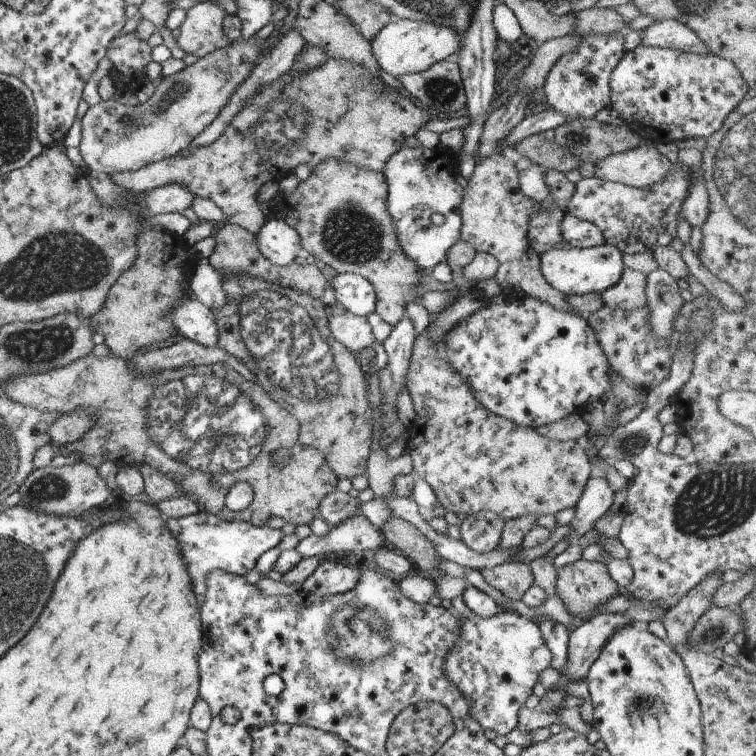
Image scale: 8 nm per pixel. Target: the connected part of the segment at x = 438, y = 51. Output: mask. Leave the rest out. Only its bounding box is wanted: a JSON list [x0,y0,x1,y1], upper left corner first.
[370,19,460,79]

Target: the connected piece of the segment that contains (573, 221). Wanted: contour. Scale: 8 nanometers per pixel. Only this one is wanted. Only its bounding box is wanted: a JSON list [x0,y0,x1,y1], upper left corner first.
[559,212,604,248]

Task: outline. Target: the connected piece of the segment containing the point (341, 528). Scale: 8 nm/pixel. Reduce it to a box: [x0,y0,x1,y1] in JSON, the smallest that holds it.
[295,514,389,558]

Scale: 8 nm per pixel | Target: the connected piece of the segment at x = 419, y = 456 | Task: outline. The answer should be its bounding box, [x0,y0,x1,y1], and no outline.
[404,328,589,521]

